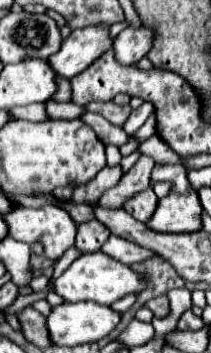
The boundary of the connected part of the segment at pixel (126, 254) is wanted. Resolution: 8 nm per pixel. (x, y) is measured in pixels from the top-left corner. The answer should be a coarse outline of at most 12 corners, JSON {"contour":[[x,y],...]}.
{"contour":[[114,236],[102,252],[128,266],[156,256],[134,242]]}

